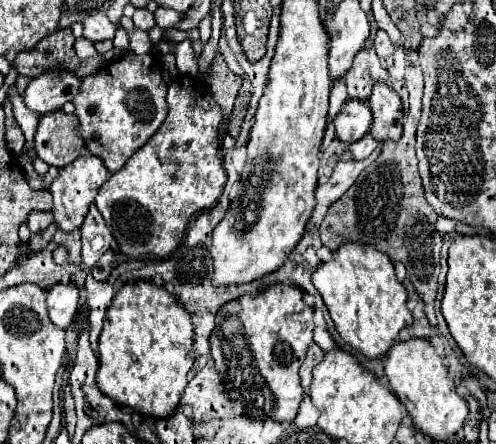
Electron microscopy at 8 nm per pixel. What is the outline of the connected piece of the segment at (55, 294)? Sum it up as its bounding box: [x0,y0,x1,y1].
[48,283,78,329]

